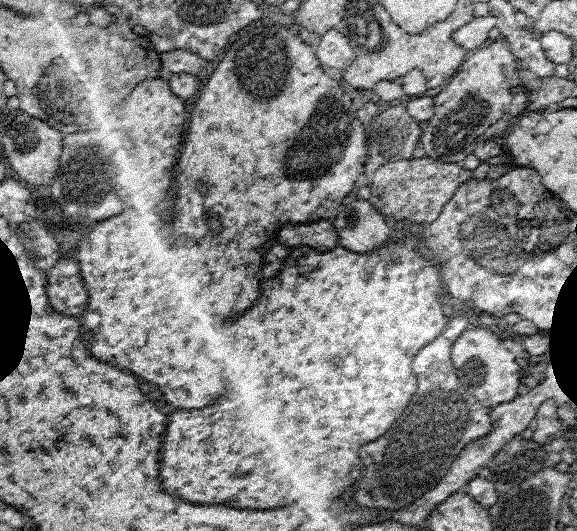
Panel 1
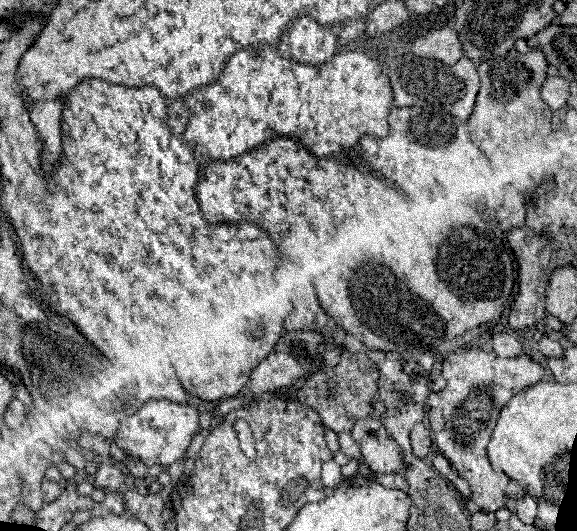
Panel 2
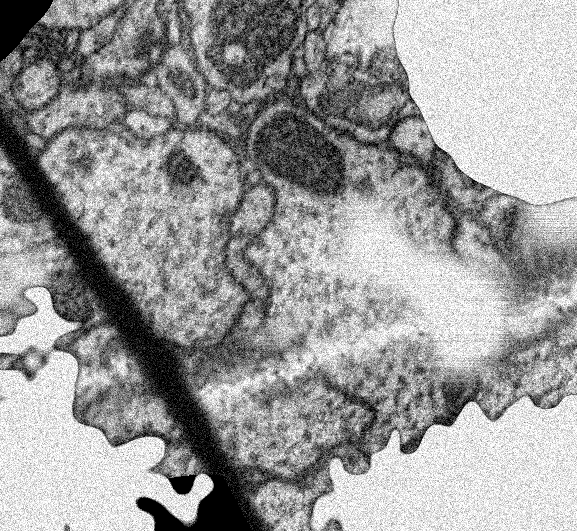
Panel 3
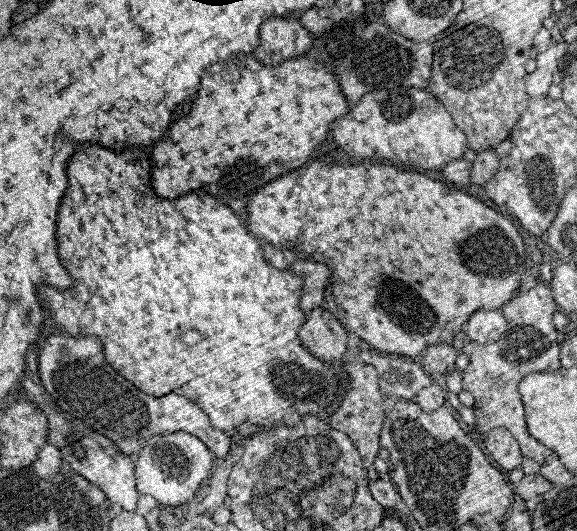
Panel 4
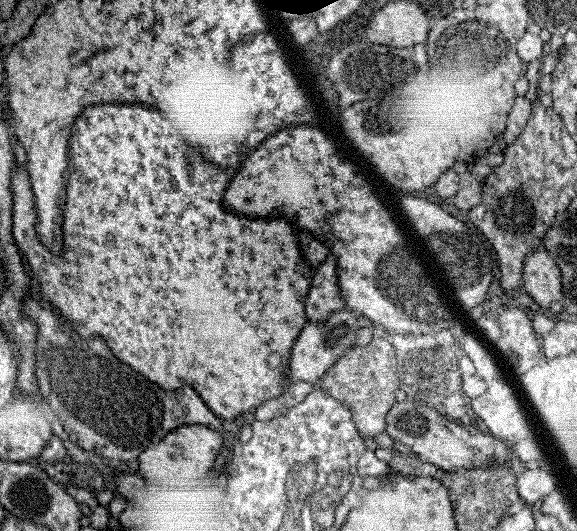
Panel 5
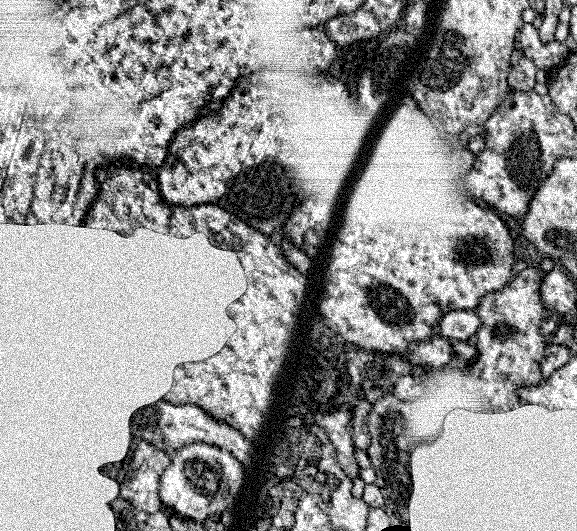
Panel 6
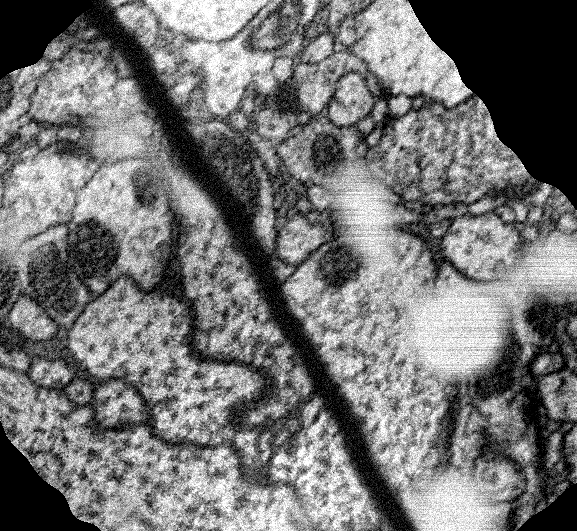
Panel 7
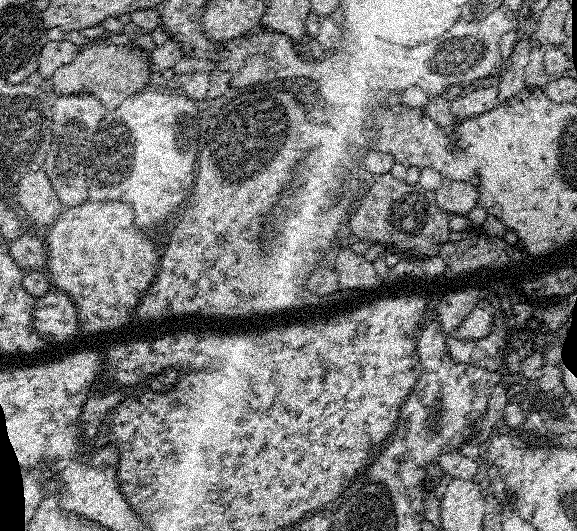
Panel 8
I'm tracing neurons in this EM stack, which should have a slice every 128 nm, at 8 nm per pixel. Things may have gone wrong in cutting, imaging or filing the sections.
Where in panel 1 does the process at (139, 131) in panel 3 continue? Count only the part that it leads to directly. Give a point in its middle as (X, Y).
(334, 51)

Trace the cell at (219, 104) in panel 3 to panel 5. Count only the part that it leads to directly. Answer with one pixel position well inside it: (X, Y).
(453, 406)

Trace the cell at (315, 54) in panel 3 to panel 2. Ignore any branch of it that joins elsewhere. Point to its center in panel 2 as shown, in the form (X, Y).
(341, 395)

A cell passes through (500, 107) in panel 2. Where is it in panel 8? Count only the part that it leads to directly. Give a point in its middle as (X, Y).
(110, 72)

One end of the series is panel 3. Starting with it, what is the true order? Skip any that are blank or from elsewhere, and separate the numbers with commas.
3, 6, 4, 1, 5, 2, 7, 8

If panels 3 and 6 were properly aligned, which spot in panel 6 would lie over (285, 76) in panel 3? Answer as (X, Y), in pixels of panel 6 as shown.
(365, 445)

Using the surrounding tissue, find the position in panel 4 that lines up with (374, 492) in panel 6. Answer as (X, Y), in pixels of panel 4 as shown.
(391, 497)

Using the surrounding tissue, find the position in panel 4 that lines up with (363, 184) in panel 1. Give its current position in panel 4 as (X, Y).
(359, 347)

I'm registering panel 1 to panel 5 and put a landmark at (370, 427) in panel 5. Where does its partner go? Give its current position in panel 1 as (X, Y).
(449, 180)

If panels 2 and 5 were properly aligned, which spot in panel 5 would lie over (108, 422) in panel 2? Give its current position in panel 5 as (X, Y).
(135, 452)

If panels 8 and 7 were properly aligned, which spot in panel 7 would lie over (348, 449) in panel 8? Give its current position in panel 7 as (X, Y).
(429, 416)

